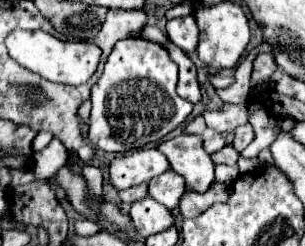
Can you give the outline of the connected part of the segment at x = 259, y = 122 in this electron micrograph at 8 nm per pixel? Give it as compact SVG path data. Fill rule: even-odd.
M257 104L251 106L251 120L249 120L249 122L251 122L253 130L255 130L255 138L253 138L253 142L241 152L241 156L245 156L245 158L255 158L263 148L269 148L269 146L271 146L271 142L275 140L275 134L281 132L283 128L281 128L279 120L271 118L271 116L267 114L267 110L261 108L261 106L257 106Z

